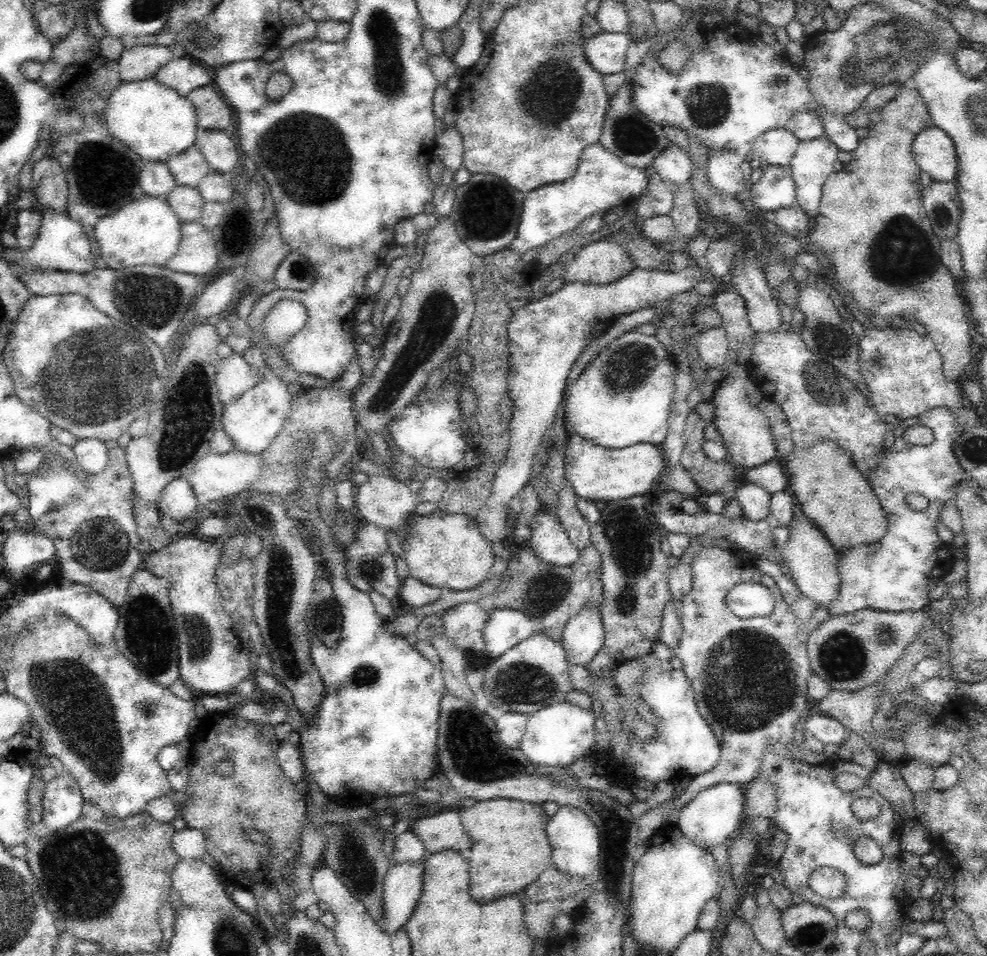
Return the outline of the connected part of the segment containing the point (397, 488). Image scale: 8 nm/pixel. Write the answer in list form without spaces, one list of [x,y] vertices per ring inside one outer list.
[[[378,473],[374,476],[369,476],[368,481],[362,486],[358,486],[356,496],[356,504],[358,514],[363,522],[369,522],[376,526],[388,530],[397,531],[400,527],[404,527],[410,520],[416,506],[422,503],[420,494],[412,493],[409,490],[408,483],[400,482],[396,477],[391,475],[382,475]]]

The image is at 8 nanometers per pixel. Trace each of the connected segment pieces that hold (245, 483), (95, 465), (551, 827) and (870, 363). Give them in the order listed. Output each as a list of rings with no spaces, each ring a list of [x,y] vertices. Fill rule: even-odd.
[[[234,449],[226,454],[208,452],[204,458],[196,462],[191,472],[188,472],[187,482],[196,494],[200,507],[204,507],[210,502],[224,502],[228,496],[249,490],[250,486],[259,480],[260,474],[262,474],[262,455],[250,455],[246,451]]]
[[[97,438],[79,440],[73,447],[76,467],[80,473],[98,475],[109,463],[109,449],[103,440]]]
[[[570,805],[561,806],[557,812],[549,817],[546,835],[552,847],[553,866],[560,872],[582,878],[593,872],[599,865],[599,829],[579,808]]]
[[[903,325],[880,330],[877,327],[864,328],[864,336],[859,340],[860,346],[860,373],[868,387],[870,403],[875,411],[882,417],[894,415],[898,420],[906,420],[924,415],[934,408],[956,407],[956,402],[963,399],[964,391],[956,381],[948,381],[943,376],[943,359],[939,350],[935,348],[933,340],[928,335],[920,335],[912,328]]]

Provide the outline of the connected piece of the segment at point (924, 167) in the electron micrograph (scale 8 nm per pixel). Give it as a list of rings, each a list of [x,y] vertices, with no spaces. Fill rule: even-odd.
[[[930,125],[919,132],[913,142],[912,155],[921,171],[928,172],[933,181],[950,182],[955,180],[958,154],[954,141],[941,128]]]

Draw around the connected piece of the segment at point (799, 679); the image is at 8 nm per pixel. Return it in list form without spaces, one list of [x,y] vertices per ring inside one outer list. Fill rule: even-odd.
[[[706,544],[706,546],[700,550],[699,554],[695,556],[694,563],[692,563],[692,588],[690,589],[690,592],[688,592],[688,594],[684,594],[680,600],[674,601],[676,613],[678,613],[678,617],[680,617],[680,622],[683,627],[683,636],[680,639],[675,653],[681,660],[683,666],[681,669],[684,671],[686,678],[688,678],[691,683],[691,690],[695,694],[699,713],[704,717],[708,726],[713,730],[713,733],[716,735],[716,740],[719,740],[721,748],[718,762],[714,768],[711,768],[710,771],[702,773],[701,775],[696,775],[693,778],[687,778],[684,780],[683,789],[680,792],[680,796],[677,798],[677,808],[682,808],[682,806],[687,802],[694,800],[702,790],[716,786],[717,784],[737,784],[745,788],[756,777],[758,766],[760,766],[760,758],[762,758],[762,754],[764,754],[766,748],[770,746],[772,742],[776,742],[790,749],[792,747],[791,741],[794,739],[794,728],[796,728],[798,724],[801,724],[805,715],[813,711],[813,702],[807,693],[807,684],[813,674],[812,665],[807,653],[807,641],[812,632],[825,620],[828,620],[831,617],[831,614],[828,608],[824,608],[823,606],[816,607],[813,615],[808,619],[807,624],[802,625],[802,623],[800,623],[800,619],[796,619],[796,615],[792,614],[792,611],[788,608],[788,603],[786,603],[782,598],[781,590],[778,588],[775,580],[771,576],[760,572],[756,566],[756,561],[757,559],[753,555],[741,556],[737,554],[736,550],[732,547],[729,549],[722,549],[717,546],[709,546]],[[740,583],[756,583],[767,586],[775,598],[775,608],[773,609],[773,613],[766,618],[741,619],[736,616],[728,608],[727,594],[732,590],[732,588]]]

